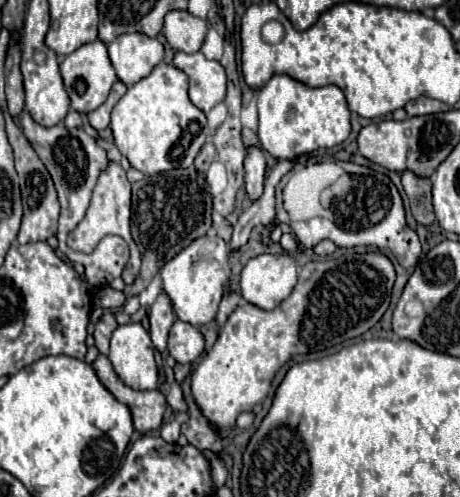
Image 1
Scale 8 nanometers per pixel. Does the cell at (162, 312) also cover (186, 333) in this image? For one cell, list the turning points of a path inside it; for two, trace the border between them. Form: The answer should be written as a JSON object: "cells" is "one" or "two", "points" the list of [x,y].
{"cells":"two","points":[[166,354],[170,330],[172,329],[172,326],[174,325],[174,322],[177,319]]}

